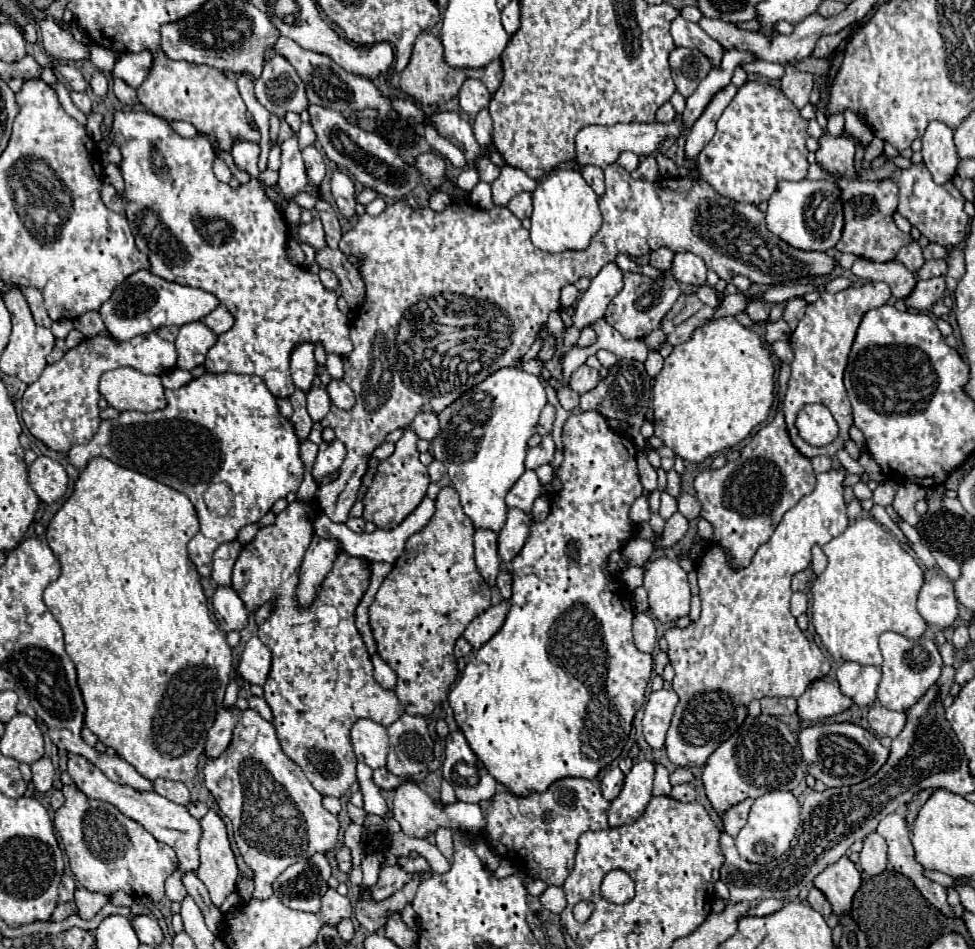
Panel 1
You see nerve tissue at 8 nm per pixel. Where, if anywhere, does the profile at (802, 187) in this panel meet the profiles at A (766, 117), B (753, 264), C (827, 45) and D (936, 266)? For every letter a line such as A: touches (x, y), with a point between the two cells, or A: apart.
A: touches (785, 180)
B: touches (787, 242)
C: apart
D: apart

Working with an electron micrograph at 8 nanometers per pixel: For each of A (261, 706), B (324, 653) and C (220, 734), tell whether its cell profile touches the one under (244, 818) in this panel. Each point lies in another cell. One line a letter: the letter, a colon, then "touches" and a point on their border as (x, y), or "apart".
A: touches (259, 715)
B: touches (293, 761)
C: touches (230, 738)

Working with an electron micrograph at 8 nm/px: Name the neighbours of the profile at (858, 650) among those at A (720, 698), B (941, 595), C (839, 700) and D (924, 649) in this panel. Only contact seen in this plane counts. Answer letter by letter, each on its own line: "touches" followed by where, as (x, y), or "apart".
A: touches (836, 536)
B: touches (917, 607)
C: apart
D: touches (899, 634)

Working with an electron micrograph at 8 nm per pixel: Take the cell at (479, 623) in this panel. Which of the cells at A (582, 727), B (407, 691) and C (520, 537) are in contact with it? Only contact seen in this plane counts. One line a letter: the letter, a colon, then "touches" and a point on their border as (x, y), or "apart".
A: touches (499, 629)
B: touches (474, 618)
C: apart

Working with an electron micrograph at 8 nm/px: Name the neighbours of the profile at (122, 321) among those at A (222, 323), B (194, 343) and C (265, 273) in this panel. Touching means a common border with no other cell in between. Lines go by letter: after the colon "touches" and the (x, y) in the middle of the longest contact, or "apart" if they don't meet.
A: touches (209, 312)
B: touches (190, 322)
C: touches (185, 285)

